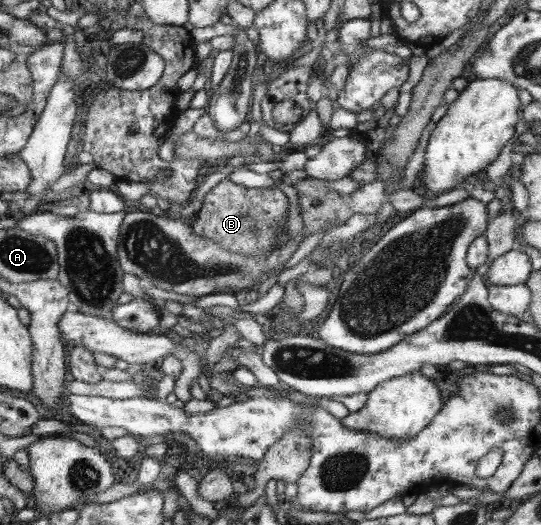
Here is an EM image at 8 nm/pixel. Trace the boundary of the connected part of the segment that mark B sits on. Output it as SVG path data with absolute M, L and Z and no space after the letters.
M227 176L214 186L202 202L202 208L194 215L195 232L214 240L228 252L240 252L244 256L263 256L276 243L278 228L284 226L288 216L289 201L278 188L244 188L231 182Z

